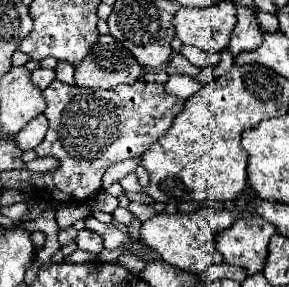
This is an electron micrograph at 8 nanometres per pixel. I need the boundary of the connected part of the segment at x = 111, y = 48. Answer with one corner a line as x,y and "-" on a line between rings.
102,35
88,51
88,57
76,67
74,79
78,87
114,89
116,85
132,85
142,75
142,65
112,35

